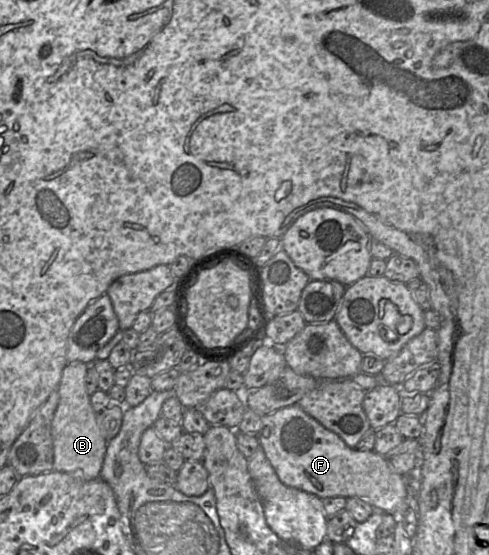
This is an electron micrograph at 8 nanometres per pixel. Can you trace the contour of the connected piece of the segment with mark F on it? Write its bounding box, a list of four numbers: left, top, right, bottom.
[257,405,410,517]

